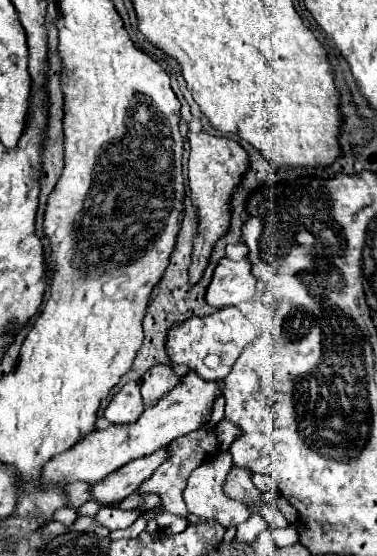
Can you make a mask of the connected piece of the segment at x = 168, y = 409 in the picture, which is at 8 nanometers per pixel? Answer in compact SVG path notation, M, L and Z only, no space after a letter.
M188 371L186 375L182 375L180 385L170 389L166 395L162 395L162 399L158 399L152 407L146 407L136 423L110 425L108 429L94 431L86 439L82 439L76 447L50 459L50 463L46 463L46 467L44 467L42 481L46 481L46 483L84 481L84 483L94 485L94 483L106 479L116 469L120 469L122 465L126 465L138 457L150 455L150 453L166 447L176 437L192 433L198 427L202 427L204 423L208 423L212 407L214 407L214 399L220 395L222 395L220 381L204 381L194 371Z

